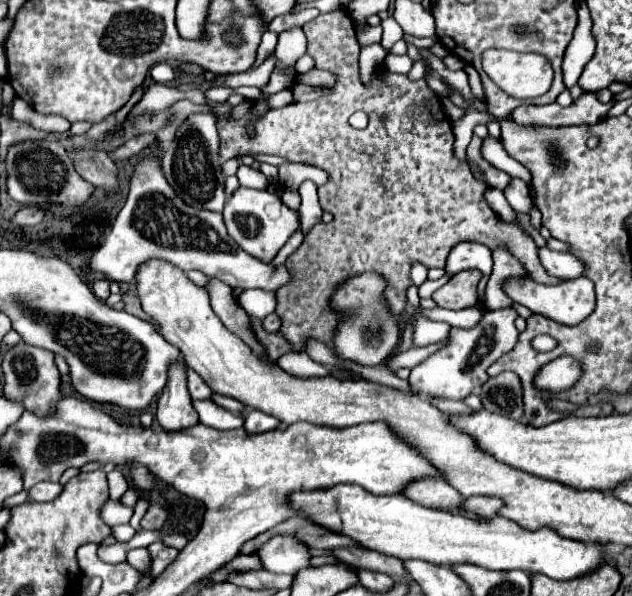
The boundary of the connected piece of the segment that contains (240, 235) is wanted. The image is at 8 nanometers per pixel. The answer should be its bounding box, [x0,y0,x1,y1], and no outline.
[224,188,298,262]

